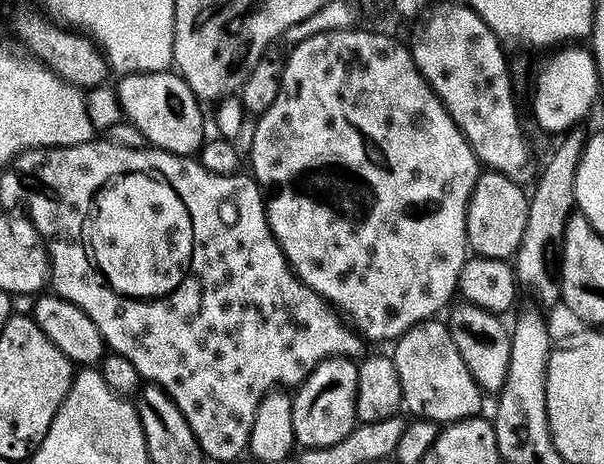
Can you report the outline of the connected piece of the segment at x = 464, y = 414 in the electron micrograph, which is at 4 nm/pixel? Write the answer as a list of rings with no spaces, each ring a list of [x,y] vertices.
[[[433,318],[415,324],[394,341],[394,350],[390,355],[394,366],[398,366],[398,378],[402,381],[403,407],[412,411],[413,417],[421,420],[432,420],[438,425],[452,424],[456,420],[465,420],[471,416],[481,415],[485,393],[481,392],[478,382],[466,370],[466,362],[462,362],[462,354],[458,354],[458,346],[454,346],[454,338],[450,338],[450,330],[443,319]]]

